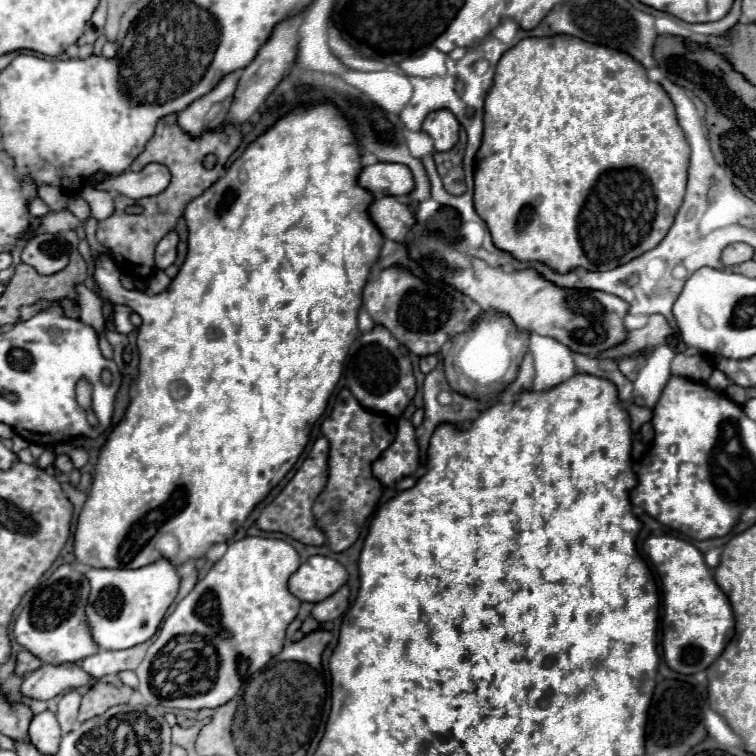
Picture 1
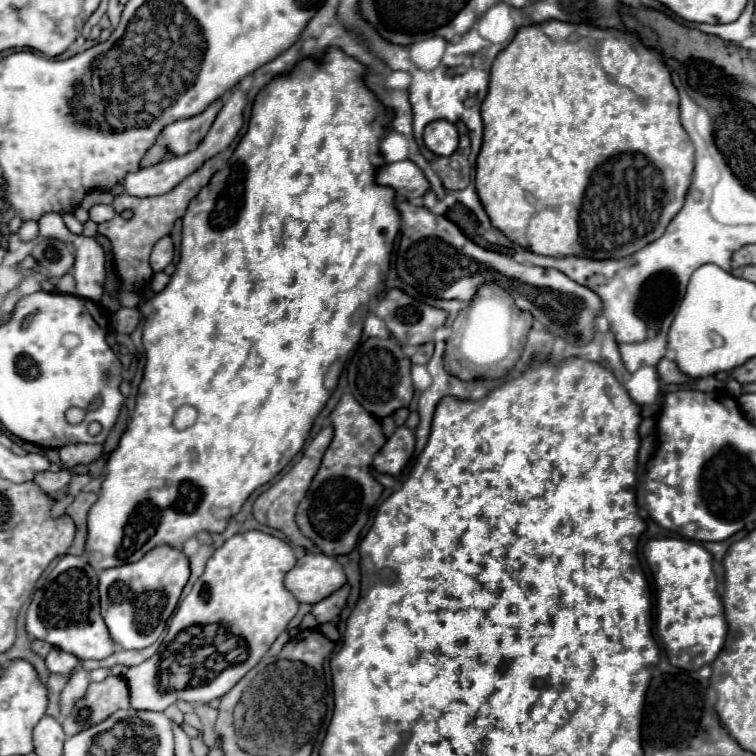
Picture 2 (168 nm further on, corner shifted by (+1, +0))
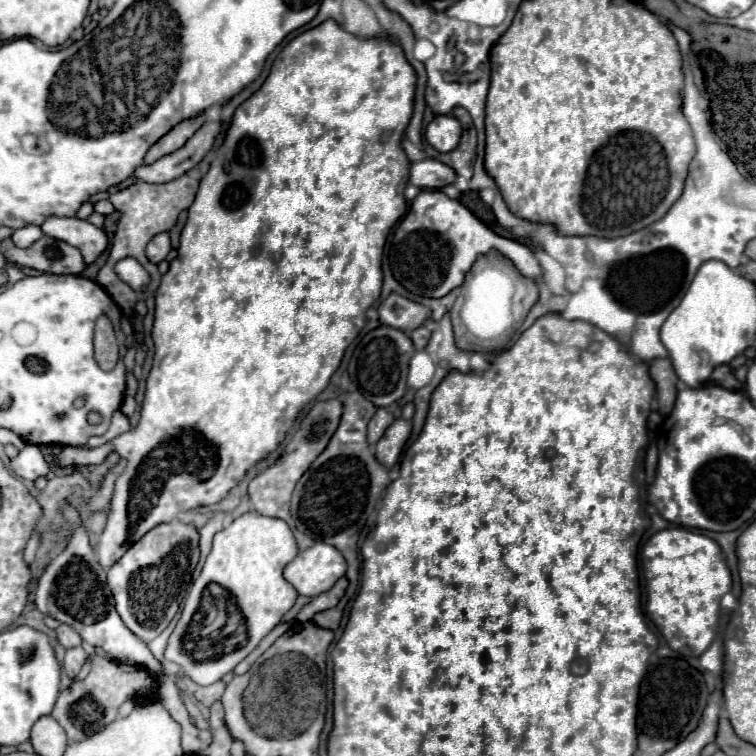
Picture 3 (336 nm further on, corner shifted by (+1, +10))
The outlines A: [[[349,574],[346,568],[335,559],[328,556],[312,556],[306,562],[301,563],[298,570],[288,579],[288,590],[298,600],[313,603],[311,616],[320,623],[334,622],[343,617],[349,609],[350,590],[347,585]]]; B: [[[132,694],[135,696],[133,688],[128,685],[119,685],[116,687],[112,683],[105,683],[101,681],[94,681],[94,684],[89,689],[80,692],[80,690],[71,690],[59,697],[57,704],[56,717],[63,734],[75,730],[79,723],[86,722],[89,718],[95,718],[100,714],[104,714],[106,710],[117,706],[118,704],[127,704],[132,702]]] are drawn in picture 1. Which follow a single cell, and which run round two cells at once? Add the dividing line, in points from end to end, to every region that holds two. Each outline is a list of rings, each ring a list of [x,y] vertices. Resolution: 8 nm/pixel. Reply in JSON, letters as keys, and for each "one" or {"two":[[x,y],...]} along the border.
{"A":{"two":[[346,585],[343,584],[334,593],[313,603]]},"B":{"two":[[82,692],[76,720],[78,723]]}}

